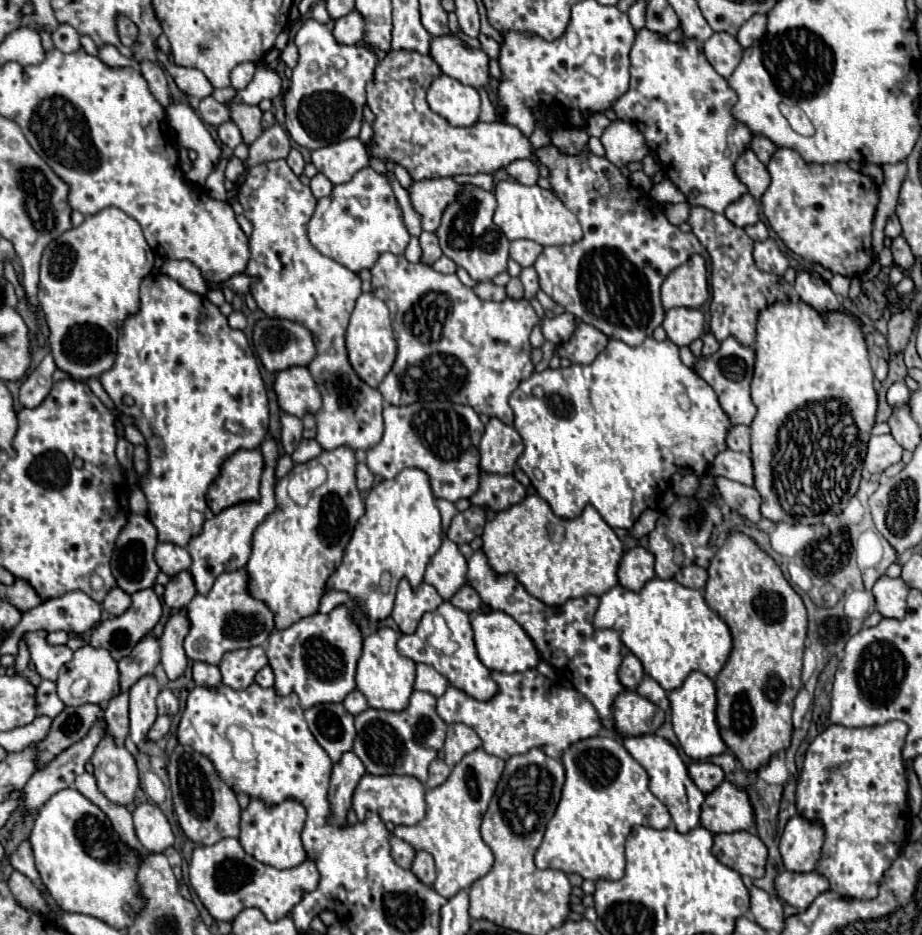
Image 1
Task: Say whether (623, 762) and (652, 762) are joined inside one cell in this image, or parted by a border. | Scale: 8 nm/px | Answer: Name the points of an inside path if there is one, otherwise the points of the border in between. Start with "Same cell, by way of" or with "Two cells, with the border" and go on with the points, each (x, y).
Two cells, with the border (621, 740), (627, 752), (649, 774), (651, 792), (669, 810), (673, 826)

